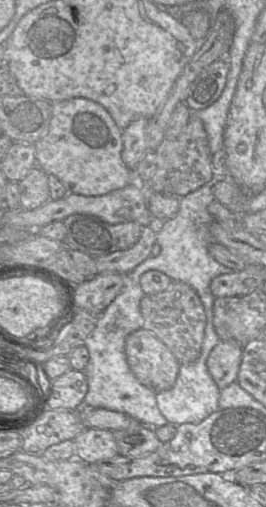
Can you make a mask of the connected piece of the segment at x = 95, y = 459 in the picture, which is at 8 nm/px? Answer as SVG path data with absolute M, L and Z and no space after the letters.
M84 429L73 441L76 447L76 458L88 464L96 464L118 454L111 430Z

